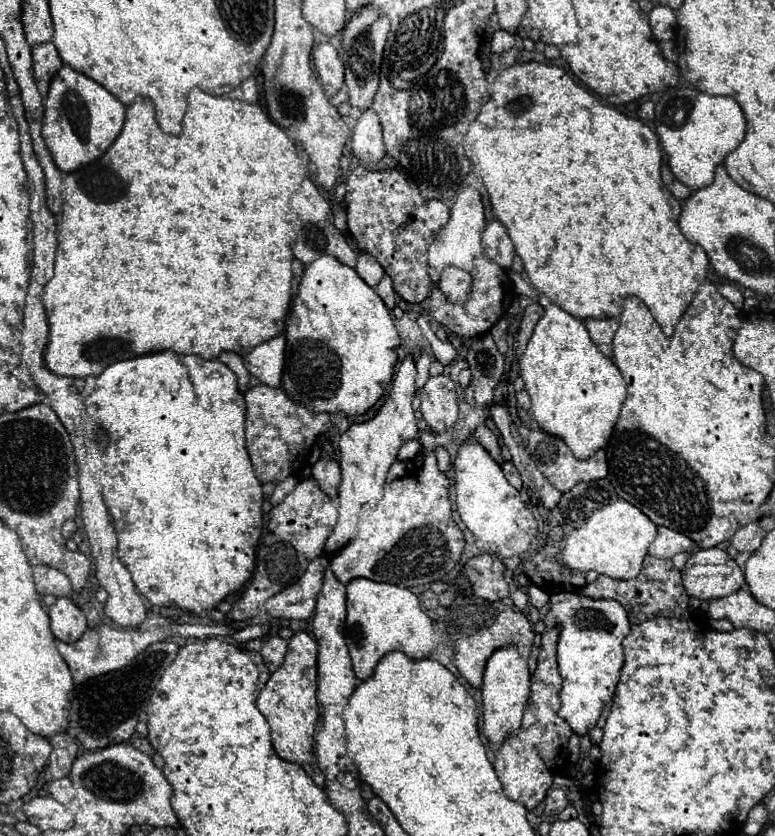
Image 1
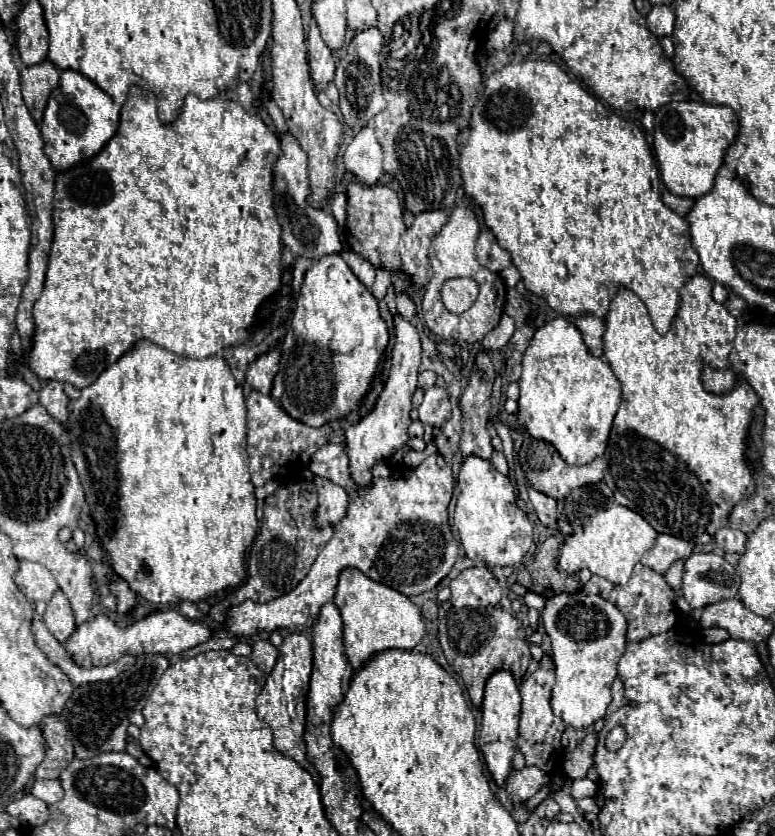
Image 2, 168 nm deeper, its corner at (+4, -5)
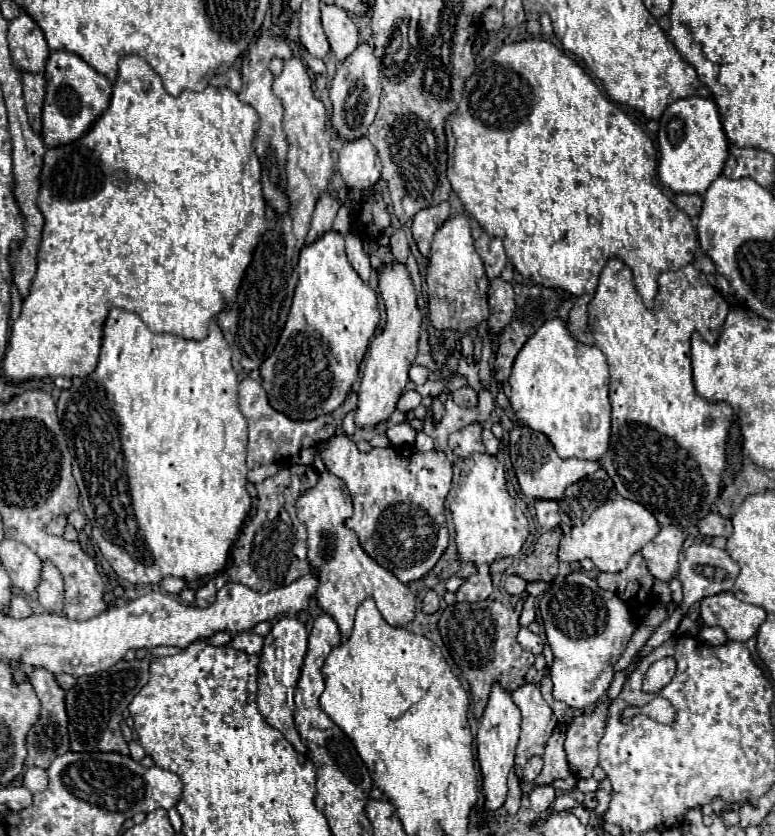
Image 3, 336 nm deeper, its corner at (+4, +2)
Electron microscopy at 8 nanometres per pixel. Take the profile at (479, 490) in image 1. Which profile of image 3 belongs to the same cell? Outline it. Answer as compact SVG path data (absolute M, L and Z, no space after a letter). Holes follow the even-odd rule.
M471 454L465 460L461 478L448 495L456 495L449 508L455 524L455 544L461 562L491 566L495 558L515 556L529 536L529 524L505 486L505 468L495 456Z

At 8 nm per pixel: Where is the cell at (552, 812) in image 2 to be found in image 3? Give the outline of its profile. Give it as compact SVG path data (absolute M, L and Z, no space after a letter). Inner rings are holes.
M537 786L531 794L529 794L529 800L531 800L531 810L541 814L545 810L549 810L549 806L553 804L555 800L555 788L553 786Z

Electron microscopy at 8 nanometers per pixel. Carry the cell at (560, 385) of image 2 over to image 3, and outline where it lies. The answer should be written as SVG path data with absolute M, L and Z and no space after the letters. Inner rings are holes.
M561 318L545 322L515 356L511 376L509 402L513 412L533 430L543 432L561 458L601 460L609 448L611 436L611 404L609 404L609 368L603 352L597 346L585 346L571 338L567 324Z

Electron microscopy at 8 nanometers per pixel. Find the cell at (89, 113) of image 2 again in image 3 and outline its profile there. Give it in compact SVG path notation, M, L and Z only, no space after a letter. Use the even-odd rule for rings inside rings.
M51 52L47 58L45 74L45 102L43 102L43 132L45 146L59 146L81 138L91 124L107 110L113 84L71 52Z

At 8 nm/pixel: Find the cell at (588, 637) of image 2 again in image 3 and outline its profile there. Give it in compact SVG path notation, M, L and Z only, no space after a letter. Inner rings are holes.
M575 570L565 576L561 584L551 584L541 596L539 612L543 618L547 642L553 650L553 696L571 708L585 710L597 704L613 680L613 666L623 654L633 630L635 618L613 592L597 586L583 570Z

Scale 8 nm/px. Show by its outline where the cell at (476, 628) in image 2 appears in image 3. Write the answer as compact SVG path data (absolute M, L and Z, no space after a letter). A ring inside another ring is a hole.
M483 600L475 604L453 604L447 606L439 620L439 632L441 638L453 656L455 664L459 666L463 678L471 686L473 696L473 716L479 720L487 700L491 686L497 682L507 692L517 690L525 684L525 672L533 666L535 656L531 652L525 652L517 642L519 632L519 616L513 608L503 606L497 600Z

